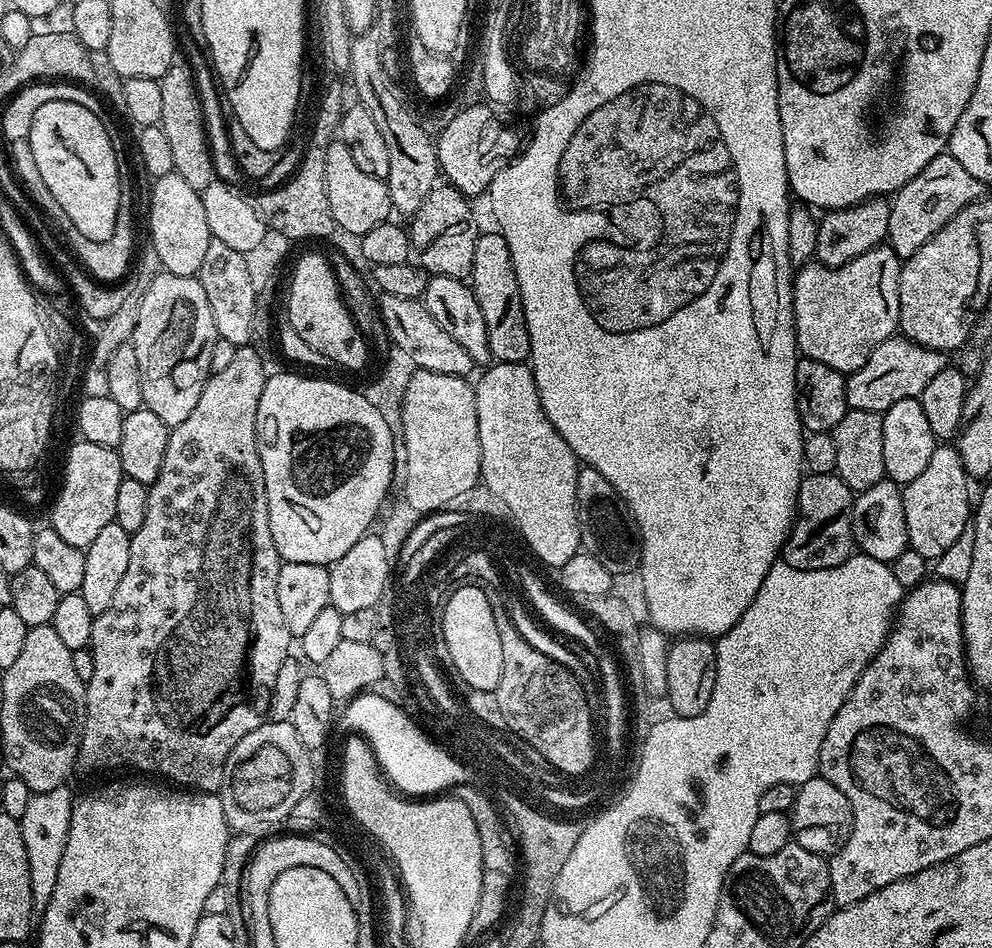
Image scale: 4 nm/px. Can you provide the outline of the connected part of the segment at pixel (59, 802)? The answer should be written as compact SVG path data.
M71 787L55 788L32 794L26 814L20 819L22 841L26 842L26 858L30 862L30 894L33 909L42 910L54 894L54 882L58 882L58 866L62 862L62 850L66 850L66 834L70 834L70 818L74 803Z

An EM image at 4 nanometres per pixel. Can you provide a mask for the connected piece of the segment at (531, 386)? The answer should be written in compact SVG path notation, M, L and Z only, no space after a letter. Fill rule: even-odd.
M493 363L487 369L484 380L475 381L476 413L480 435L480 474L483 487L488 488L497 498L503 500L507 515L520 527L528 548L552 570L558 570L570 558L574 558L580 547L580 523L576 509L576 474L578 461L570 446L554 430L550 418L542 412L538 398L538 386L527 363Z

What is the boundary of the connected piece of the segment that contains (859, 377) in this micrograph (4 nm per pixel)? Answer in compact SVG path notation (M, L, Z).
M903 334L891 336L872 351L870 358L866 358L858 370L847 377L846 402L854 410L870 410L882 414L890 410L894 402L917 399L945 366L945 353L915 344Z

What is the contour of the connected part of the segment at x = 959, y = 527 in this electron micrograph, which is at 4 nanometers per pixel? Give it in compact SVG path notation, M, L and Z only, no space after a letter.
M944 442L936 447L934 454L930 454L930 462L926 462L922 474L918 474L918 478L914 478L914 482L903 485L908 547L918 554L922 554L922 558L926 558L930 562L939 561L940 556L946 554L946 550L950 550L950 545L958 539L958 534L962 534L962 530L969 527L968 483L970 483L970 477L968 471L962 466L962 458L958 454L958 450L951 443Z

